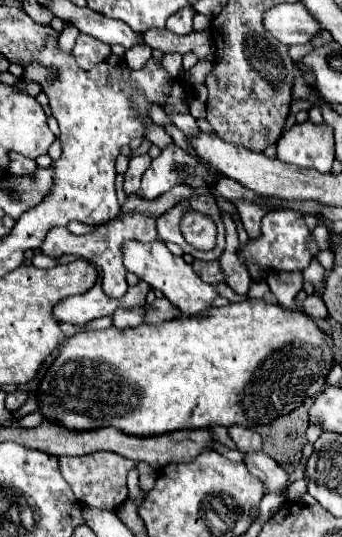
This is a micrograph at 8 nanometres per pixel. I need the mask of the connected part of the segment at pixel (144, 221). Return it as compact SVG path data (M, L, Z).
M126 213L124 217L116 217L110 219L102 225L96 225L90 233L86 235L74 235L70 233L66 227L54 227L40 251L48 257L62 257L64 253L72 253L76 257L84 257L88 263L96 265L102 271L102 289L108 297L122 297L128 289L126 283L126 267L122 263L122 245L126 241L140 241L140 243L152 243L158 241L158 231L156 231L156 221L158 217L148 217L148 215L140 215L140 213Z

